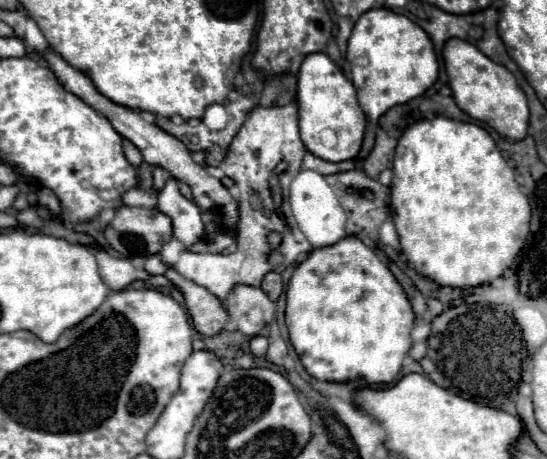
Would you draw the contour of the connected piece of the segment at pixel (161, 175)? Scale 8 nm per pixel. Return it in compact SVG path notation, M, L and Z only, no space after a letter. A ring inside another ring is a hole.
M152 166L152 174L154 174L154 188L156 190L160 190L172 178L162 166Z

